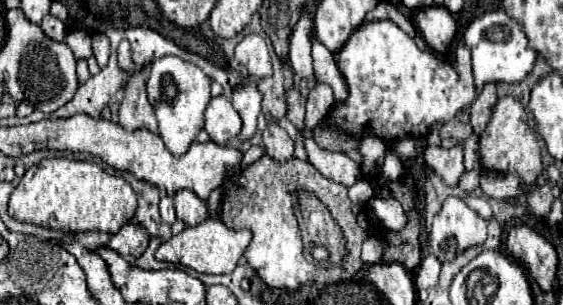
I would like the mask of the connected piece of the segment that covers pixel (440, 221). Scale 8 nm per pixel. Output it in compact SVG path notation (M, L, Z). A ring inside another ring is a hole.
M449 196L435 214L429 232L431 252L441 262L451 262L457 254L487 240L487 220L479 218L459 196Z

